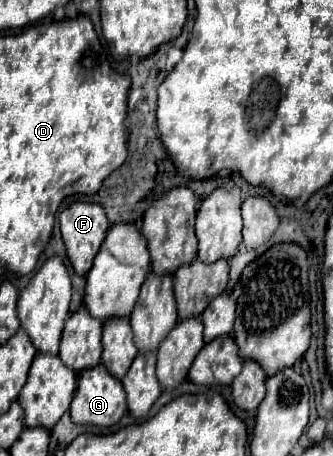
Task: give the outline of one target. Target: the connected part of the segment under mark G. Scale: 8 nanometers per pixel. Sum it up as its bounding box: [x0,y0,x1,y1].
[71,364,127,426]

